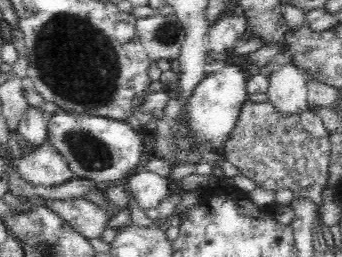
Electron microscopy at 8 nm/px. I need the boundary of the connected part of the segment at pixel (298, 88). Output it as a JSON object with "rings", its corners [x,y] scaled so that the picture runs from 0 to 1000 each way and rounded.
{"rings":[[[848,245],[787,292],[784,397],[813,444],[880,447],[901,432],[895,296]]]}

